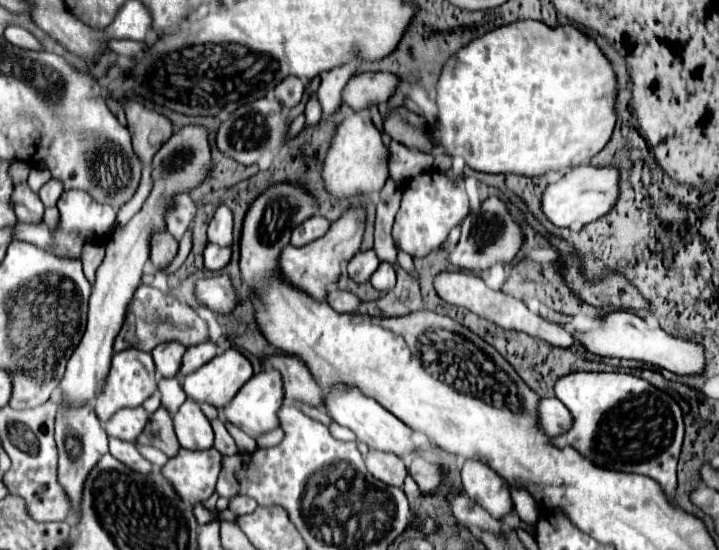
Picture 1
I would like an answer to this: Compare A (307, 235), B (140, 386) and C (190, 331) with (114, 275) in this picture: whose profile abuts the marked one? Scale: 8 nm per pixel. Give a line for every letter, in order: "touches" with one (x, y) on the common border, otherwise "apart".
A: apart
B: touches (105, 377)
C: touches (126, 318)

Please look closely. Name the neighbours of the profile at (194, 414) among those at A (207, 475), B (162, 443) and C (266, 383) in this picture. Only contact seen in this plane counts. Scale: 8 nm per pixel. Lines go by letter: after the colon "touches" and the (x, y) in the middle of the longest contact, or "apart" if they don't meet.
A: touches (195, 449)
B: touches (175, 431)
C: apart

